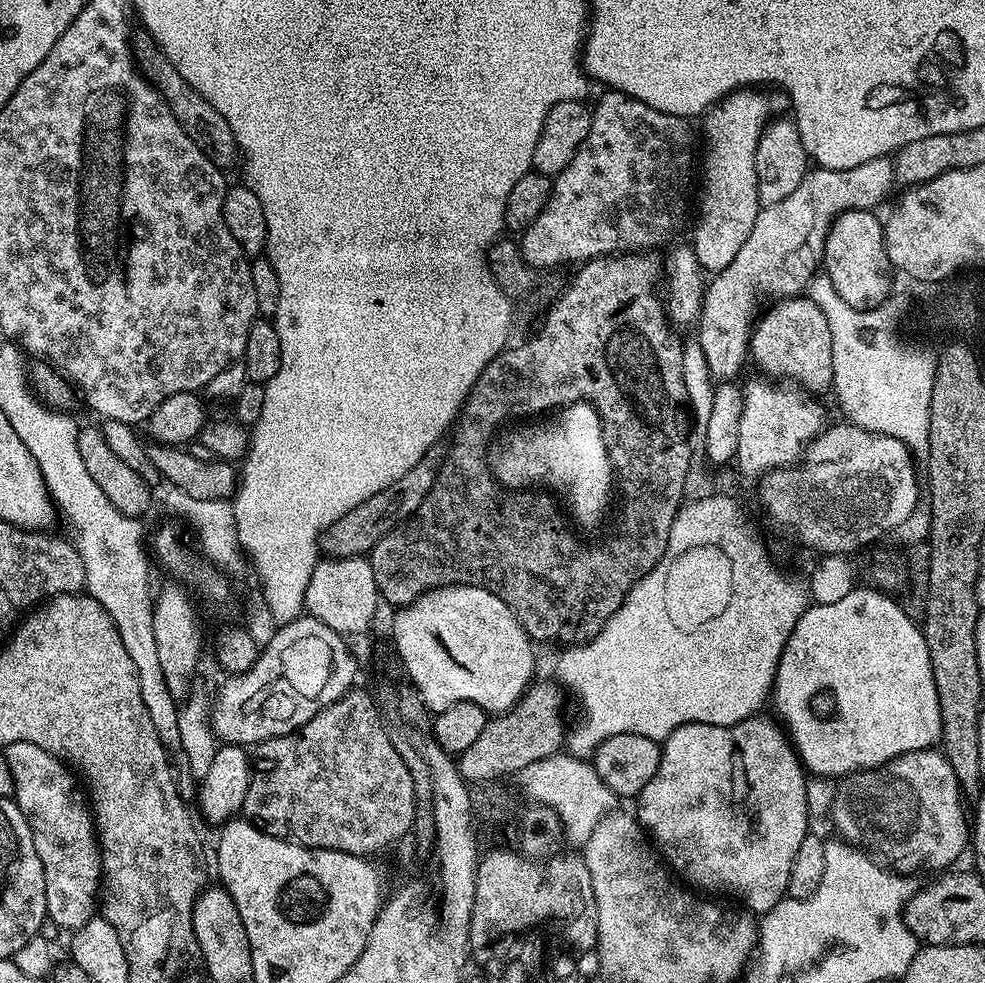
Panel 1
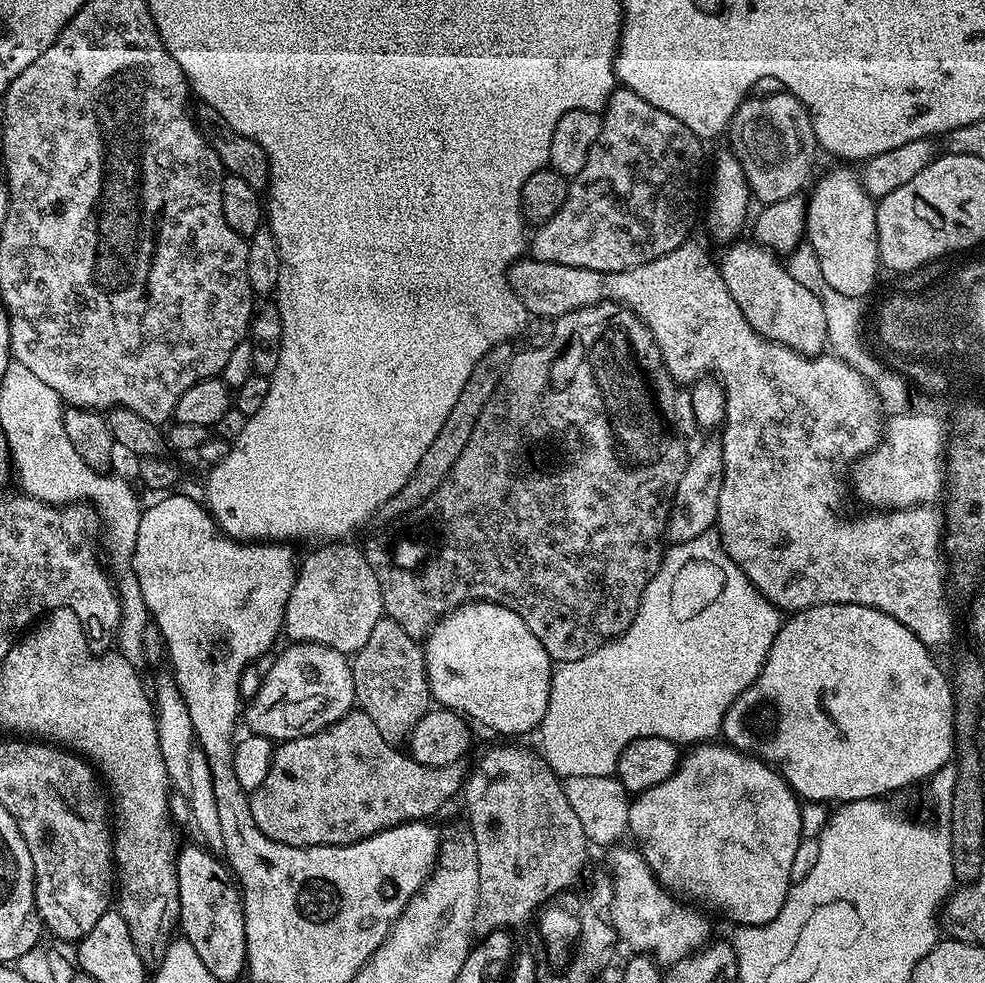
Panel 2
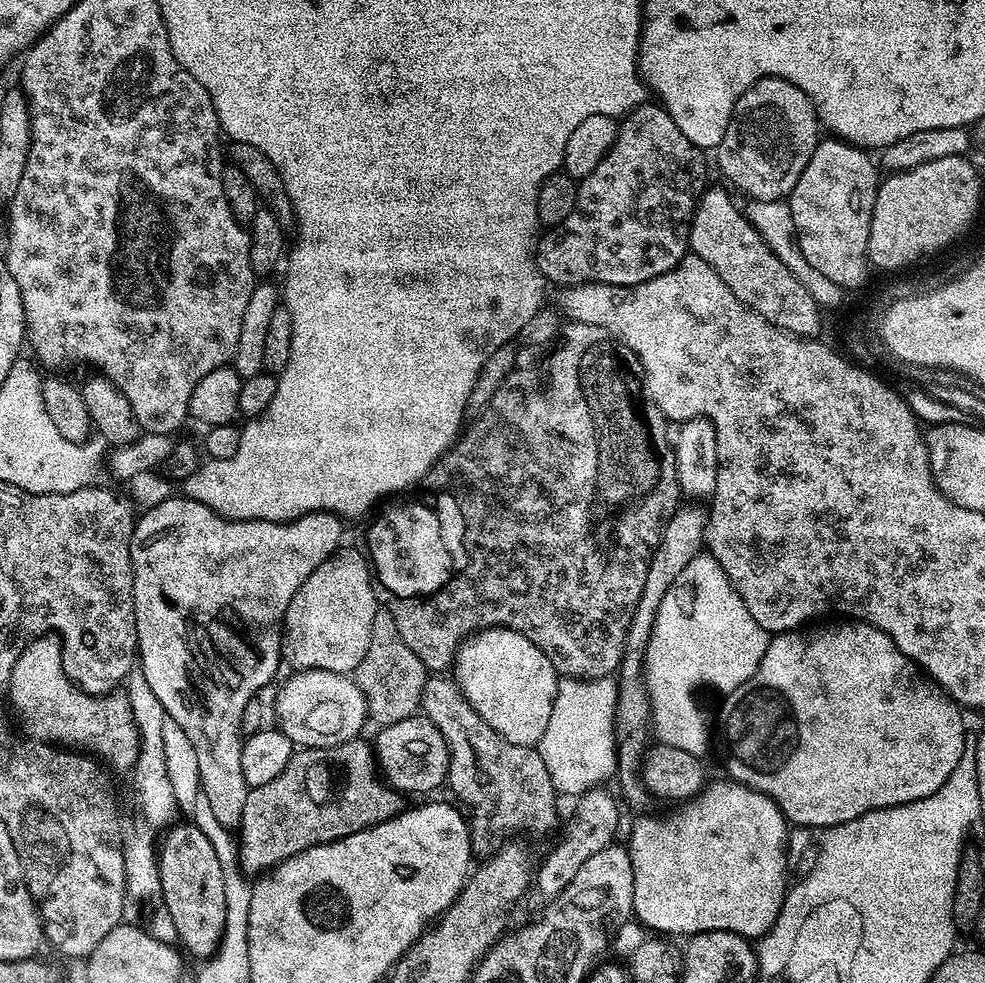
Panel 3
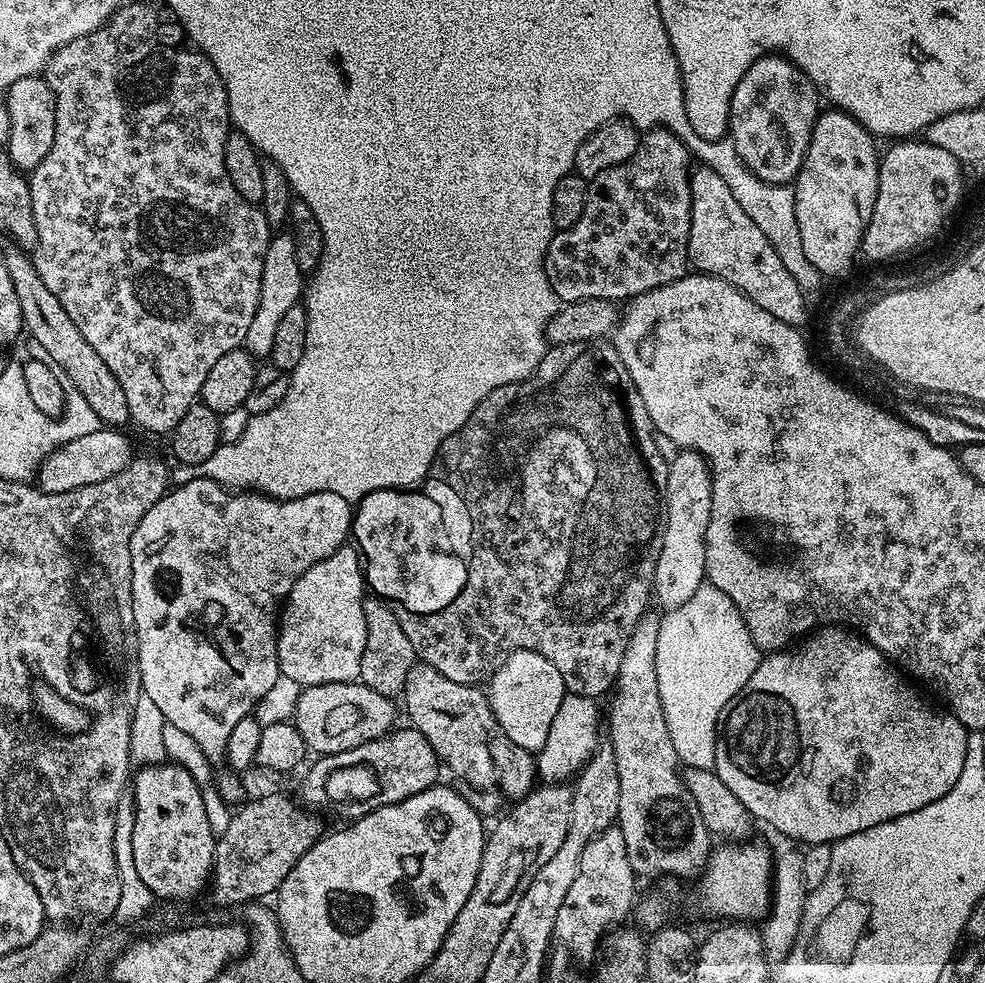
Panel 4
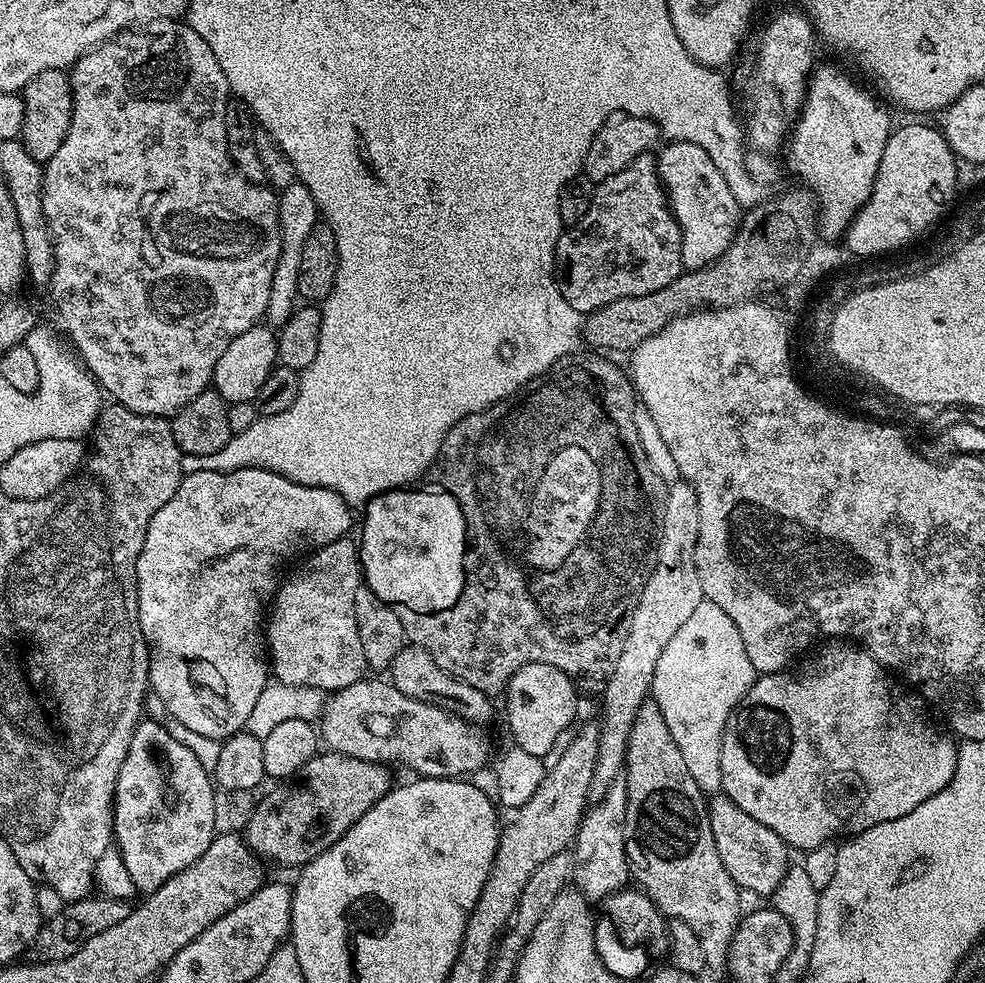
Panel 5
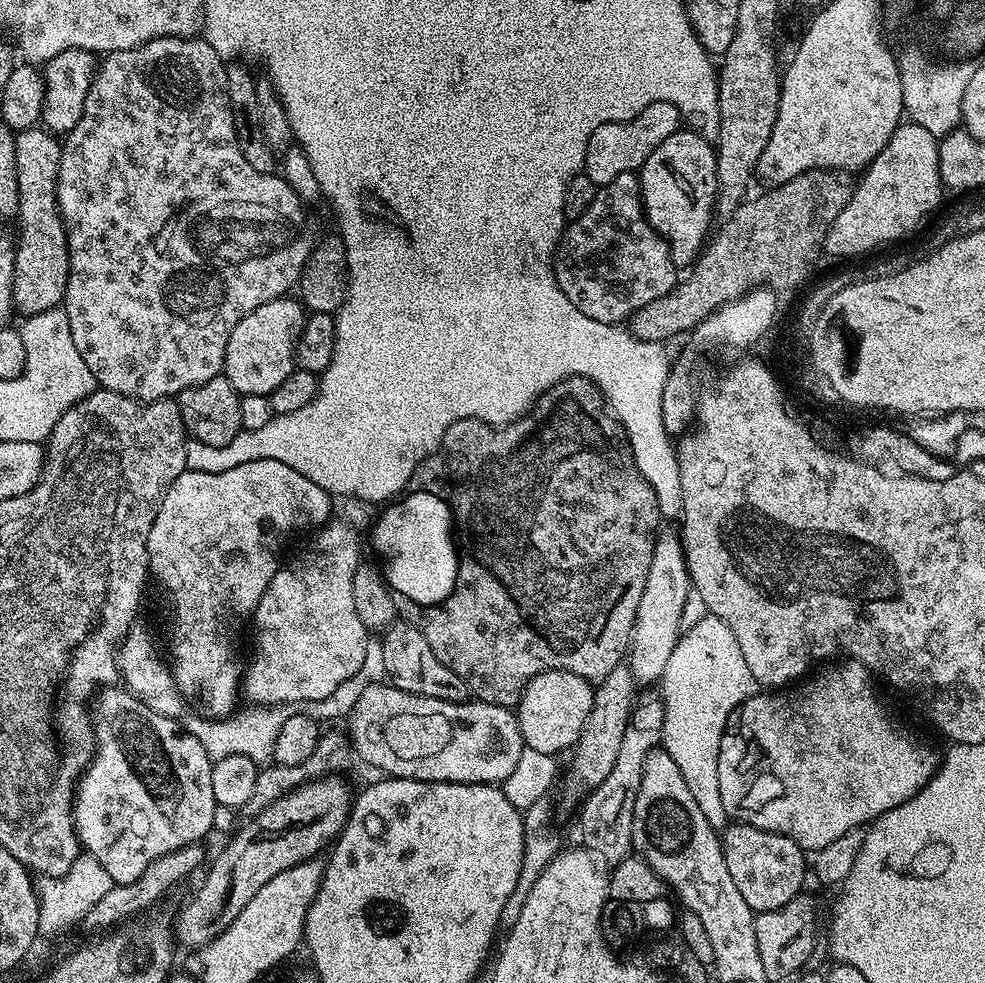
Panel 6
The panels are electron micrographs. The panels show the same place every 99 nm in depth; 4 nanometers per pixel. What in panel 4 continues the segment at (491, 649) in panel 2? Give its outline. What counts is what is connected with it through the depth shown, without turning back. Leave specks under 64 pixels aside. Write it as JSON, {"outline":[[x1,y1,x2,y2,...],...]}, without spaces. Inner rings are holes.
{"outline":[[517,648,515,652,507,653,503,660,504,664,497,668,495,665,487,681,488,701,498,718,498,726,506,730,506,738,510,738,514,746,522,746,527,752,535,754,542,746,546,746,550,725,558,715,558,706,562,706,562,698,566,694,562,674,558,674,554,662,525,648]]}

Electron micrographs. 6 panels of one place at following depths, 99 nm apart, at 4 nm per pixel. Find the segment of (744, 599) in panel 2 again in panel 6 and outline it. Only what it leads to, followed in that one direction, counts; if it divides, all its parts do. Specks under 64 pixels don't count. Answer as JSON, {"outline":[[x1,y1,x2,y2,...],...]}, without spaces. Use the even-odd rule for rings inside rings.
{"outline":[[704,614,689,632,687,629,677,640,674,654,670,654,670,662,666,662,658,691,664,698,663,751,674,758,706,822,712,828,723,830,730,823,718,787,718,754,724,729,729,727,740,705,758,692,754,674,750,674,750,666,746,666,746,658,742,658,738,638,734,638,734,630,730,630,722,618]]}

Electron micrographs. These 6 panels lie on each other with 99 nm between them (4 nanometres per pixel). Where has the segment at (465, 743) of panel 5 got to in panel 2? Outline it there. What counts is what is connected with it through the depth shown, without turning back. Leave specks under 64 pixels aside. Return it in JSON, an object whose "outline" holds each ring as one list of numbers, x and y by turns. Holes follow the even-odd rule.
{"outline":[[292,642,287,646,272,669,263,673,260,689,242,712,249,733,266,736,273,742,321,732,353,711,356,704,352,665,345,653,321,644]]}

